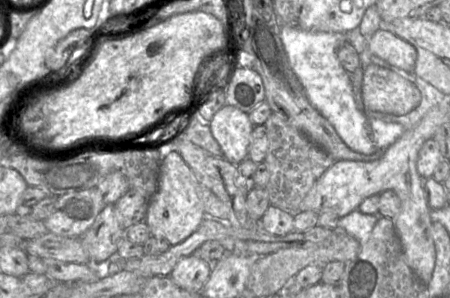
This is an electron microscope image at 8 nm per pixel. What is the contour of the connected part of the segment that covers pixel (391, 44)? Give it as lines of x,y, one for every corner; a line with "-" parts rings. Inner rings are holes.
377,30
367,39
367,48
389,64
413,72
417,51
409,42
386,30

